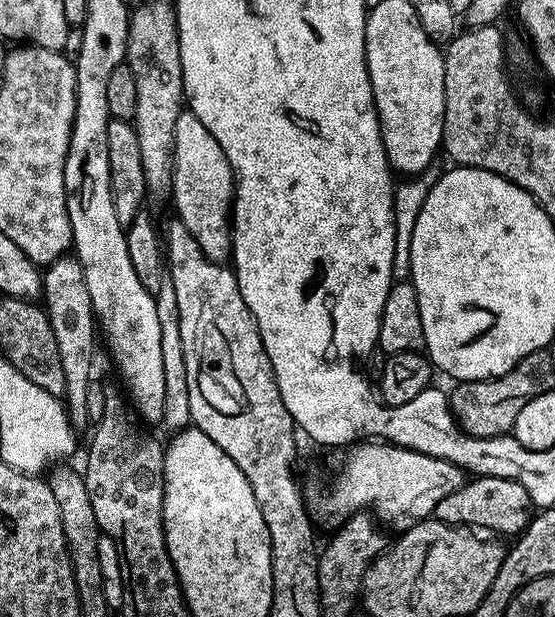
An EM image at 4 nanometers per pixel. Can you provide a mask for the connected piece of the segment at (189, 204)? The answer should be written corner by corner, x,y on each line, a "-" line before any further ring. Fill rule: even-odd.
189,108
177,116
177,129
173,131
173,184
171,198
175,202
174,213
183,221
185,228
193,232
193,240
201,244
201,252
215,262
230,259
233,254
233,199
235,196
235,174
229,160
209,136
209,128
197,120

